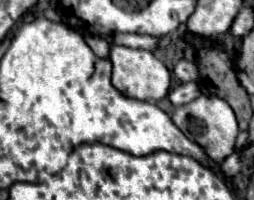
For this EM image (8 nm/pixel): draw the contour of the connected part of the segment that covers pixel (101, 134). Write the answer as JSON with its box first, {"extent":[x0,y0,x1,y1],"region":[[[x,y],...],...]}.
{"extent":[70,59,214,169],"region":[[[100,59],[96,63],[94,75],[86,83],[84,107],[78,113],[78,127],[72,133],[74,139],[70,143],[70,149],[82,143],[104,143],[104,145],[112,145],[116,149],[128,151],[132,155],[148,155],[148,153],[164,149],[170,153],[194,157],[204,167],[212,169],[214,161],[206,155],[206,151],[198,143],[190,141],[162,109],[158,109],[154,103],[124,97],[120,91],[112,87],[110,73],[112,73],[112,63],[108,59]]]}

